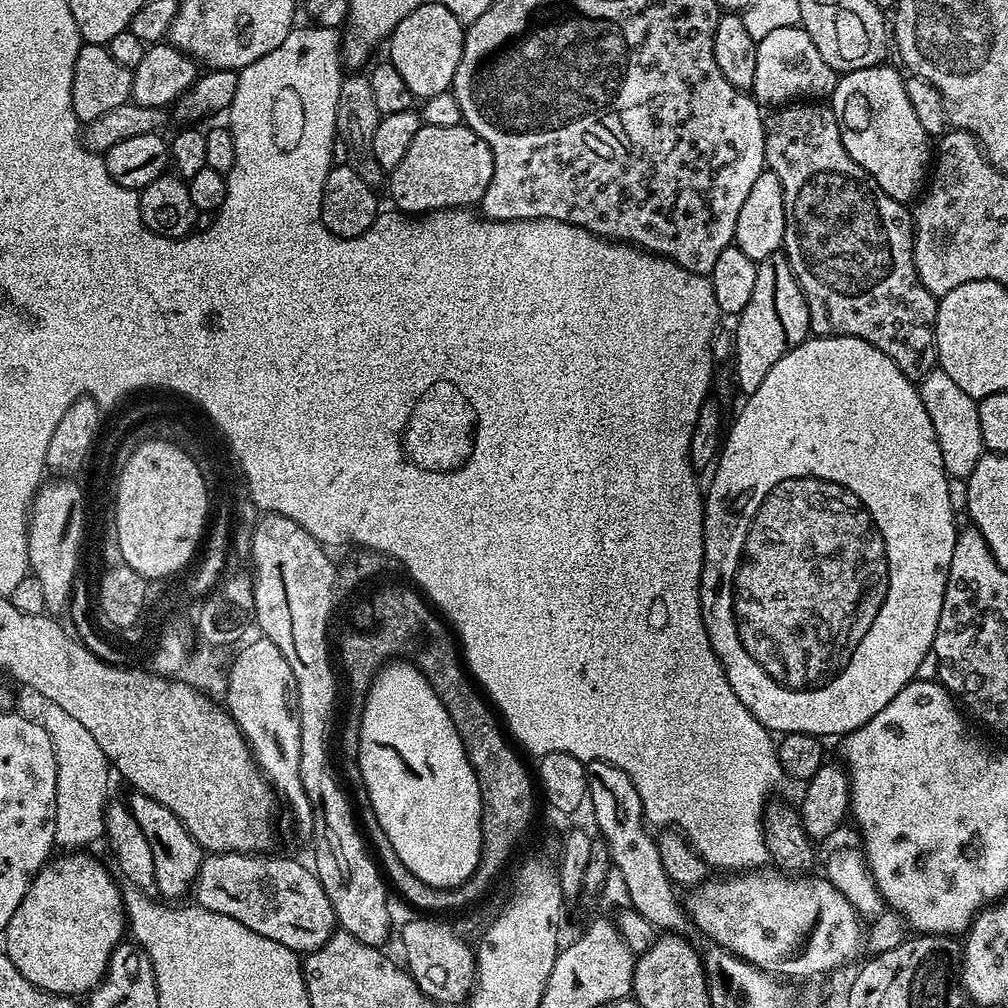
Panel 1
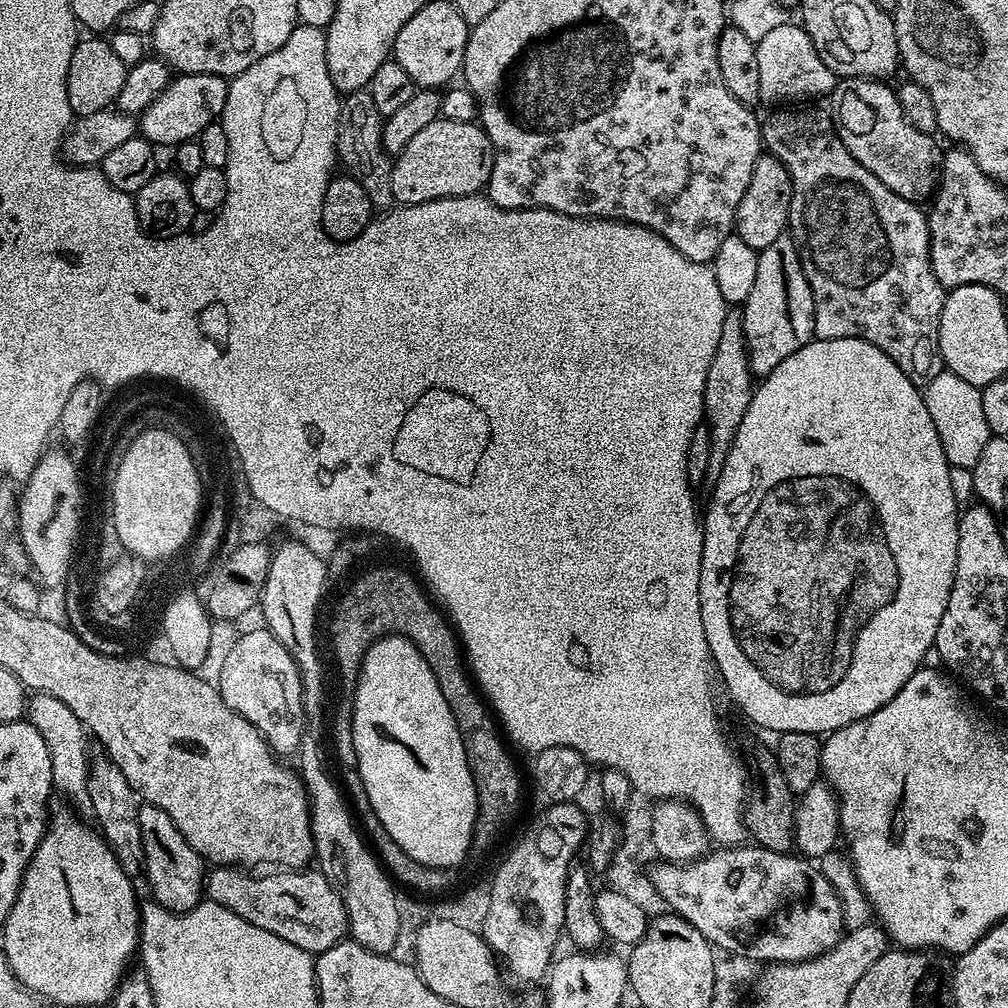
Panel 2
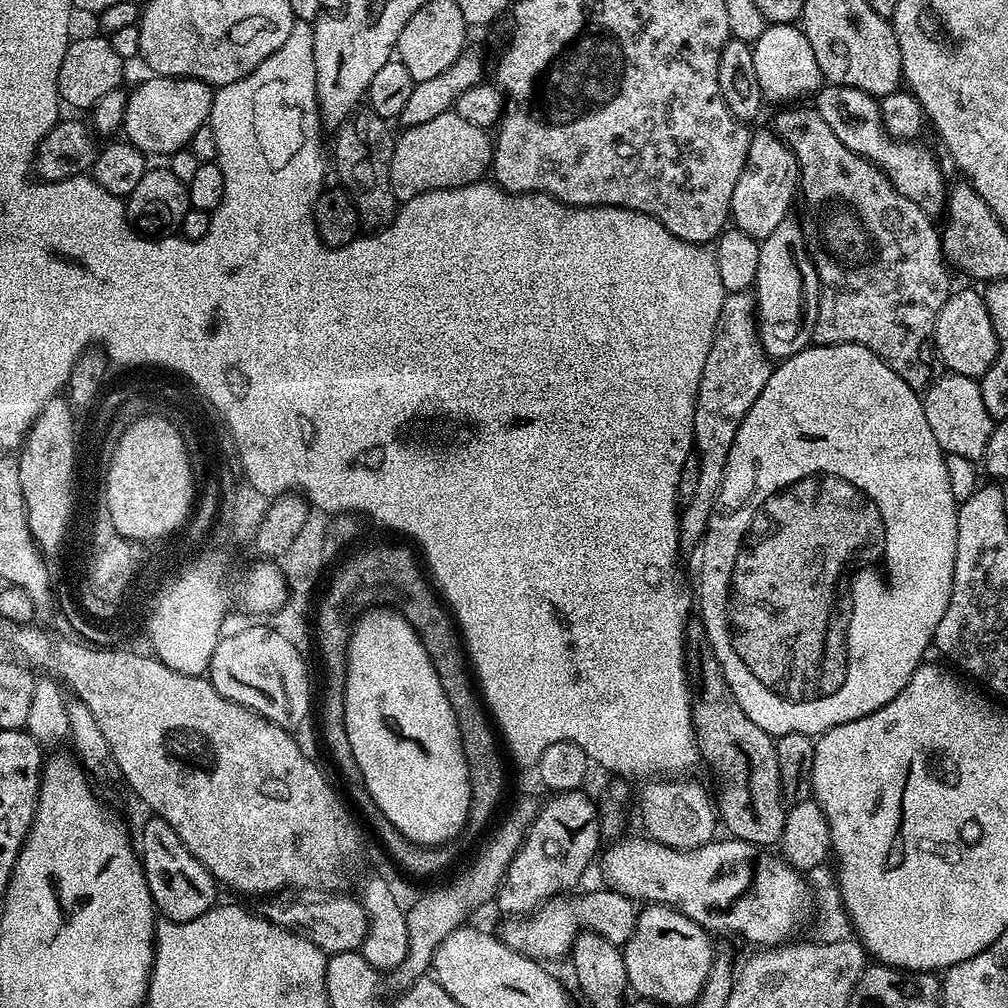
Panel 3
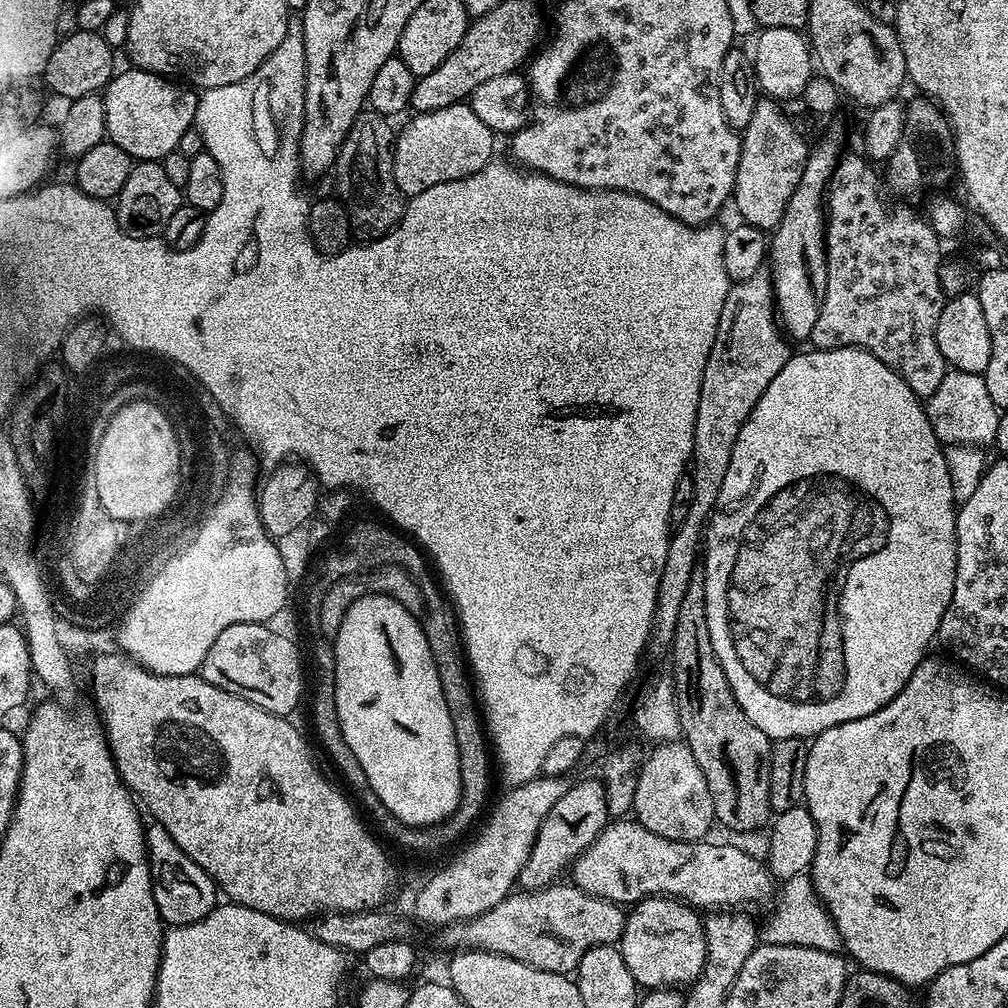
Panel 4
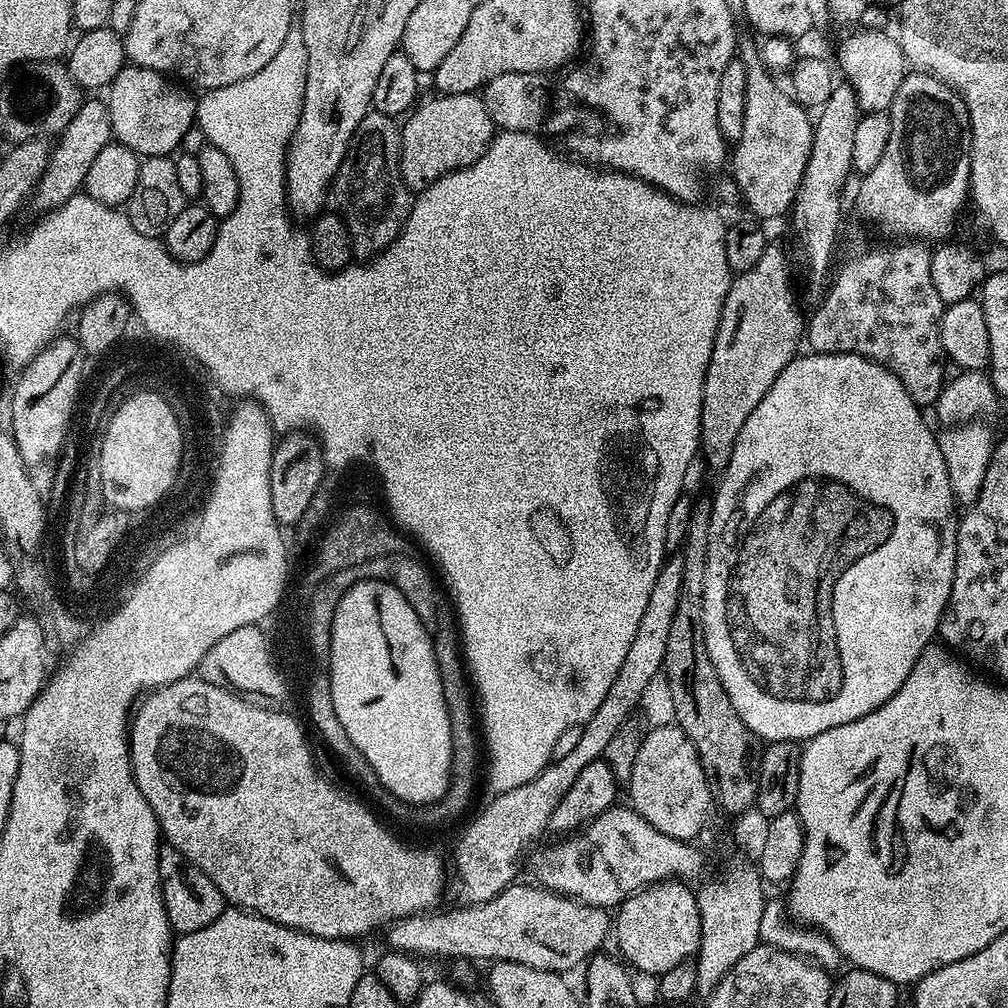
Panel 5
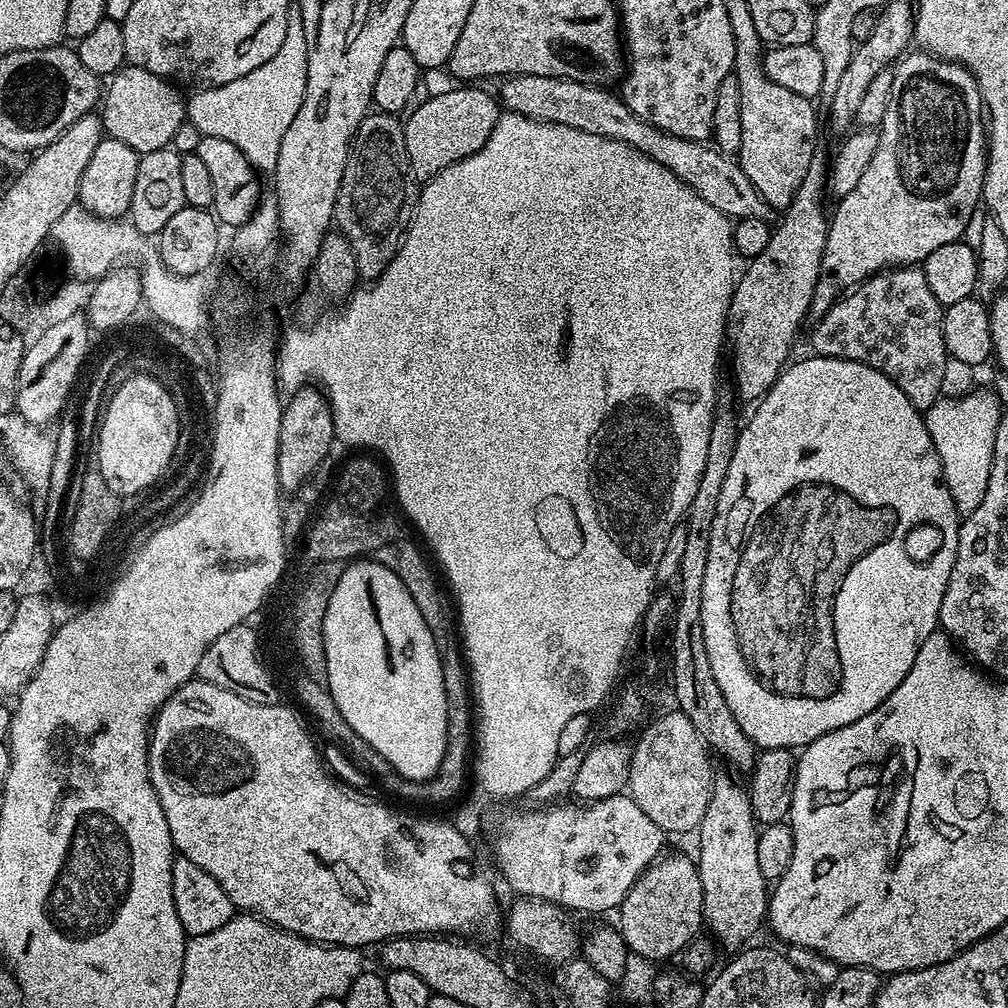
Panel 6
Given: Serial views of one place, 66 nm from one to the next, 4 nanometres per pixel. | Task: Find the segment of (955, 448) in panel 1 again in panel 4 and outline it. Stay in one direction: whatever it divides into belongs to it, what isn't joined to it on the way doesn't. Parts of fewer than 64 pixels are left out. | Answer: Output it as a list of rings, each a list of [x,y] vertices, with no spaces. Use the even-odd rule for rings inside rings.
[[[945,371],[938,390],[927,397],[926,411],[934,434],[944,446],[995,445],[1001,409],[986,390],[986,382],[979,372]]]

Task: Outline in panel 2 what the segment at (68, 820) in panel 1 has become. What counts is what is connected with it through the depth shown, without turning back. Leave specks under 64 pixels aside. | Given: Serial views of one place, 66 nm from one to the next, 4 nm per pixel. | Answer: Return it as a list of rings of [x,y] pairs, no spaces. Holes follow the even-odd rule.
[[[35,693],[28,702],[26,716],[46,741],[50,750],[53,787],[68,796],[74,803],[87,807],[90,803],[87,794],[90,754],[86,750],[88,732],[76,714],[61,699],[53,695]]]

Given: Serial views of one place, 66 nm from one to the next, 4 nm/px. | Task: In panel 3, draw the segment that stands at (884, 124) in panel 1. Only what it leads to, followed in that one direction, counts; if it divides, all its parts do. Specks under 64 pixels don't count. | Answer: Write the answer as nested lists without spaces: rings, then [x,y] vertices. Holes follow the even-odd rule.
[[[840,84],[823,85],[814,98],[818,109],[827,125],[838,135],[851,152],[875,164],[888,178],[900,194],[910,198],[933,220],[941,217],[947,207],[947,189],[942,170],[935,156],[915,141],[905,141],[886,133],[880,114],[879,101],[856,87],[843,87]]]

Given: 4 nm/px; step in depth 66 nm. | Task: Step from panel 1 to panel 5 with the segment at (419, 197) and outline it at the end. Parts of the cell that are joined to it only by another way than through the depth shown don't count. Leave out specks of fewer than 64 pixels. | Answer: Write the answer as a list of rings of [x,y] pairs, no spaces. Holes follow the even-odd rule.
[[[477,93],[436,94],[433,97],[424,105],[421,103],[413,107],[402,124],[400,169],[406,186],[413,194],[423,192],[446,174],[478,162],[478,158],[482,158],[492,145],[494,125],[483,99]]]

